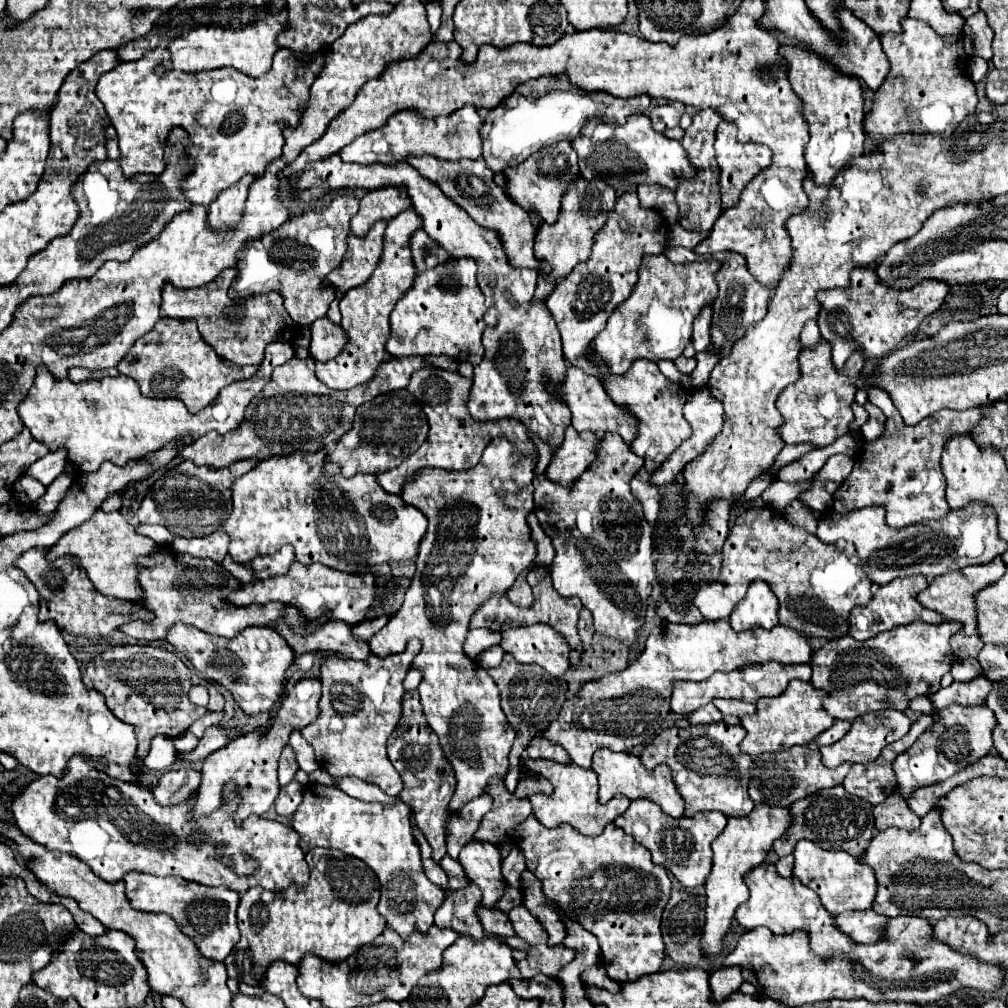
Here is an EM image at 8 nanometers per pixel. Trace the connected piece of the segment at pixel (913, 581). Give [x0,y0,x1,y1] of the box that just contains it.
[850,575,942,641]

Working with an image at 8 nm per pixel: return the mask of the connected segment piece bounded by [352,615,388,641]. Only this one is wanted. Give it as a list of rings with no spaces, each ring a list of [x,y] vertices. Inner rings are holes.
[[[380,615],[380,617],[374,617],[374,619],[364,619],[362,623],[352,627],[352,635],[358,641],[368,641],[376,631],[380,631],[384,627],[386,621],[388,621],[386,615]]]

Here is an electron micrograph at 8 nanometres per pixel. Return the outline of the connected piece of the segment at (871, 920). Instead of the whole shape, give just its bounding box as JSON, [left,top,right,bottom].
[834,911,886,943]

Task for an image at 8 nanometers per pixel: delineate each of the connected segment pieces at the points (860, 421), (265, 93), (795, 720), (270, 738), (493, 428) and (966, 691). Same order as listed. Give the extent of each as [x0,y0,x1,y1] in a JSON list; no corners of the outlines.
[[850,403,868,431],[96,49,324,207],[740,681,834,757],[194,675,320,823],[378,369,536,495],[928,675,992,709]]

